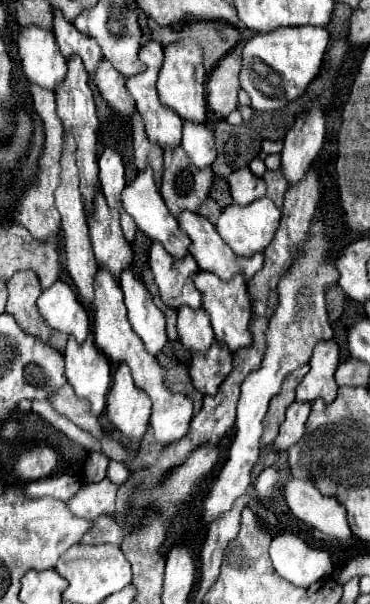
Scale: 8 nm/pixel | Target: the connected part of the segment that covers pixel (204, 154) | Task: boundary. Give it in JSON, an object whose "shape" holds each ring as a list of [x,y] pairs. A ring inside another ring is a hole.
{"shape":[[[183,121],[183,139],[181,147],[189,155],[195,167],[209,167],[217,155],[215,137],[207,125],[201,123],[185,123]]]}

